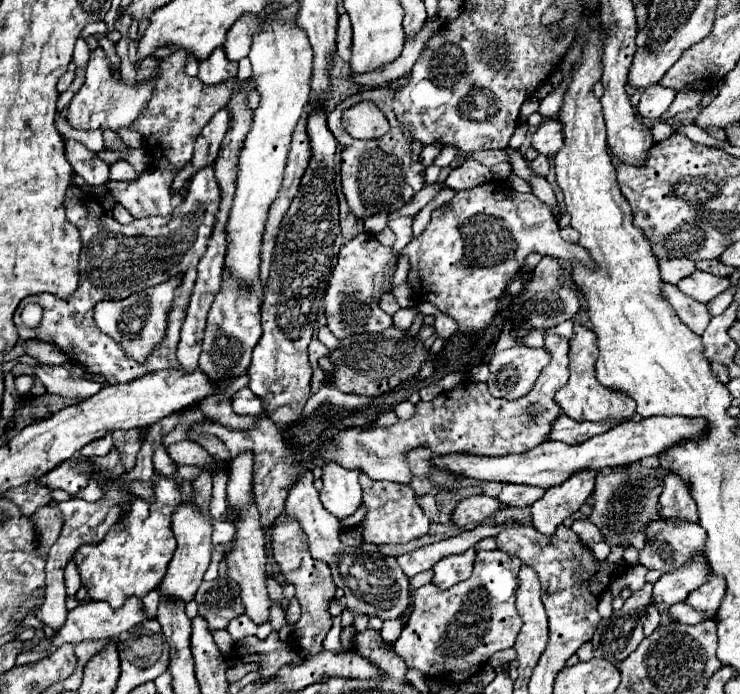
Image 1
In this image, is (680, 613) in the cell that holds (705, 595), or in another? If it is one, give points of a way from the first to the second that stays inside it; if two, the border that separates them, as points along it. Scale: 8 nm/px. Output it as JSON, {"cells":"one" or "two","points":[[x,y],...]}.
{"cells":"two","points":[[683,603],[690,606],[690,608],[693,608],[694,610],[701,612],[703,614],[703,618],[701,619],[701,621]]}

